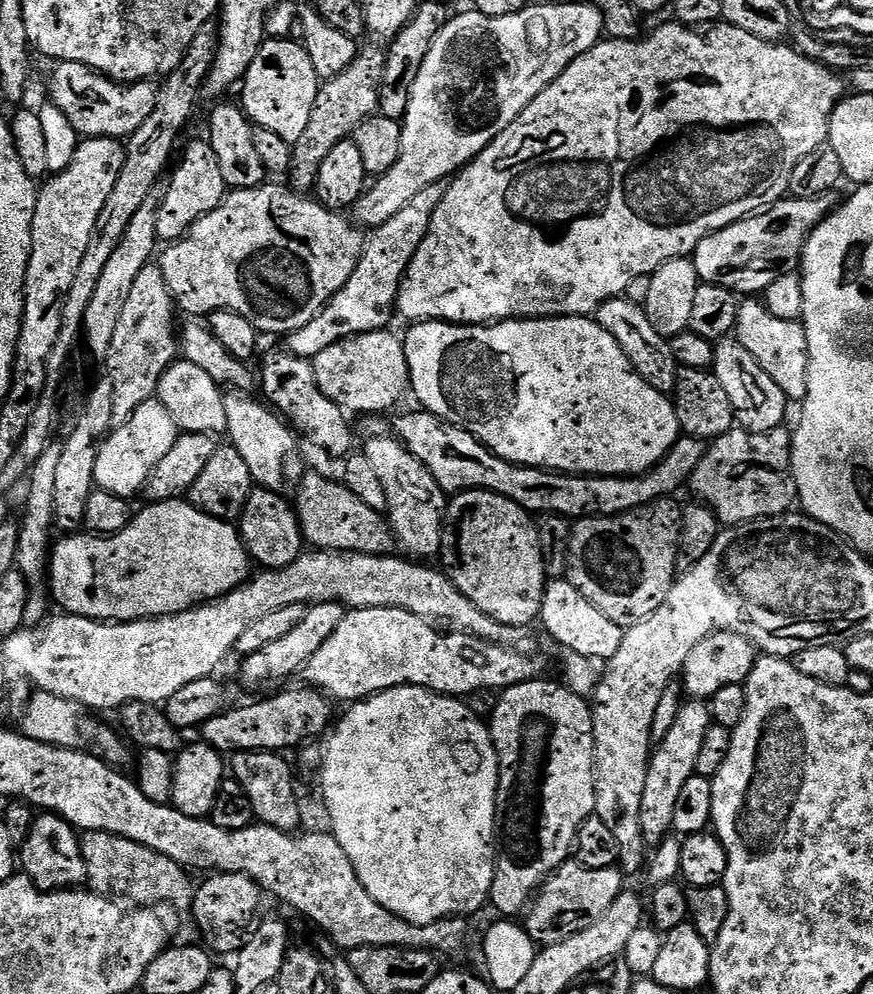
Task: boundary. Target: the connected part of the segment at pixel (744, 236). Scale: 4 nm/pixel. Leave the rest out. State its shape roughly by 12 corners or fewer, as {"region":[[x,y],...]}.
{"region":[[785,198],[705,238],[701,281],[762,294],[831,199]]}

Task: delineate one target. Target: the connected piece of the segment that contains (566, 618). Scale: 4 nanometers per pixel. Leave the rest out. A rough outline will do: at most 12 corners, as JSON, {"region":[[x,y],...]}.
{"region":[[566,578],[544,587],[538,624],[563,651],[607,662],[626,631]]}

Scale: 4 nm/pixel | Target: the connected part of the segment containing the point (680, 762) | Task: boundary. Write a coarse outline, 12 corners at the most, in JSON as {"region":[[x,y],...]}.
{"region":[[689,699],[653,747],[642,793],[644,838],[672,832],[696,775],[709,705]]}

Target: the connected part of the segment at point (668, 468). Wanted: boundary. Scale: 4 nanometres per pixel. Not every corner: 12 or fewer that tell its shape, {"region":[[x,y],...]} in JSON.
{"region":[[415,410],[394,435],[446,494],[529,514],[621,516],[671,497],[706,451],[681,435],[642,476],[526,468]]}

